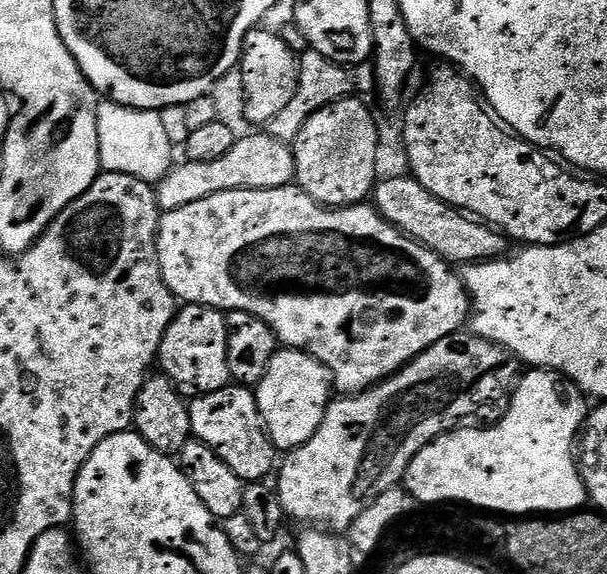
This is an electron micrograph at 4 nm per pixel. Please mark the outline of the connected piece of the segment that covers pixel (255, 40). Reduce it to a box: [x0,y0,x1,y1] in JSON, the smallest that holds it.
[239,28,299,128]

